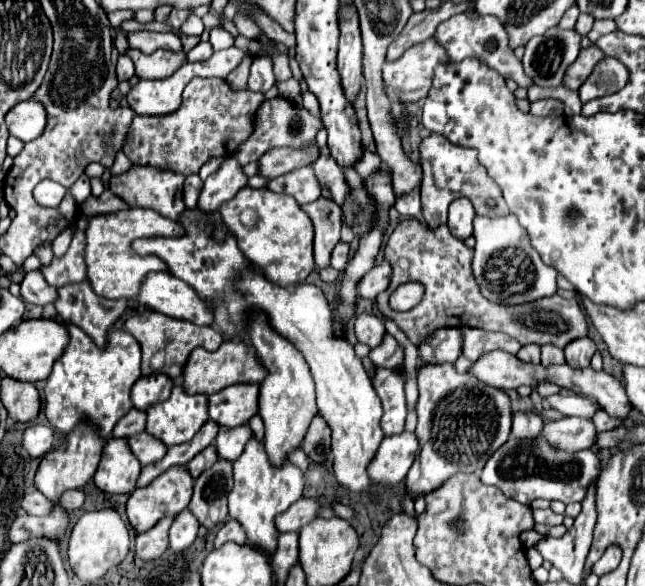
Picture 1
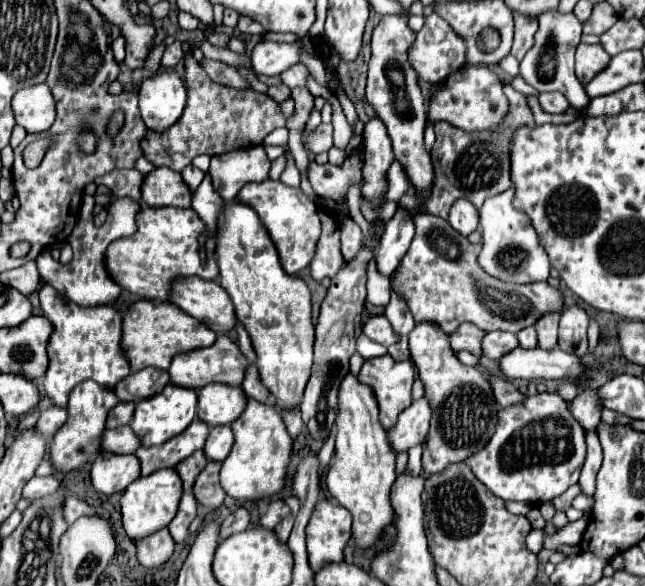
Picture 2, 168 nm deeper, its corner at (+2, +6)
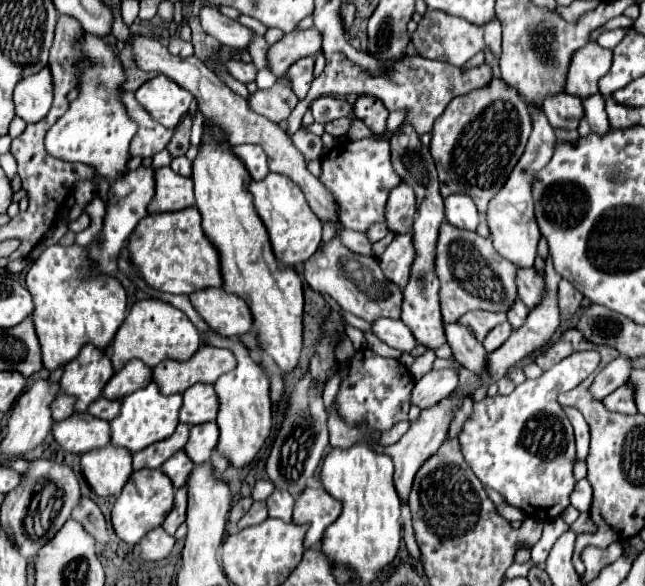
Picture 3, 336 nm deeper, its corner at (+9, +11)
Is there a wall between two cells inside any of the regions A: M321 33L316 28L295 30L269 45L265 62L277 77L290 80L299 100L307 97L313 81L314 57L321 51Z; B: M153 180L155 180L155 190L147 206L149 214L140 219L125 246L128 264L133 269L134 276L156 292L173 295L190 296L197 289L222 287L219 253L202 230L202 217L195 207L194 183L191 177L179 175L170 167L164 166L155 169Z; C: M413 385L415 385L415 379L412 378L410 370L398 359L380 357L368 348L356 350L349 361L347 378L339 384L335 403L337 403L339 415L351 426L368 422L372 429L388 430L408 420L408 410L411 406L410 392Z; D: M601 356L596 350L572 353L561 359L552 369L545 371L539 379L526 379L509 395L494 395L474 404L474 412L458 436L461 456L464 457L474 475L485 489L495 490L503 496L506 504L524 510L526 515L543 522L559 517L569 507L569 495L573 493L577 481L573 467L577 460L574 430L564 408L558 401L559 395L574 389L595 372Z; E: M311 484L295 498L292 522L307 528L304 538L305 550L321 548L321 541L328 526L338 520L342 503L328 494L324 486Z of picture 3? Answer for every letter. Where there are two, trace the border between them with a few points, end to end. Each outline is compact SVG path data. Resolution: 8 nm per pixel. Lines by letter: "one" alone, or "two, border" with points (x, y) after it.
A: two, border (314, 56), (309, 54), (296, 60), (287, 69), (284, 76)
B: two, border (194, 205), (191, 204), (174, 211), (149, 214)
C: one
D: one
E: one

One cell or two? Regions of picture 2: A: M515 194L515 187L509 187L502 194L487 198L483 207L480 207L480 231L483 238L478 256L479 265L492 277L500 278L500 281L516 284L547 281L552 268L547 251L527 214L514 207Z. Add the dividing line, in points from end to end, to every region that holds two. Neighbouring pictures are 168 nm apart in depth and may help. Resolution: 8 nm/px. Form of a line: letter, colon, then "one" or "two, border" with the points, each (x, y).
A: one

